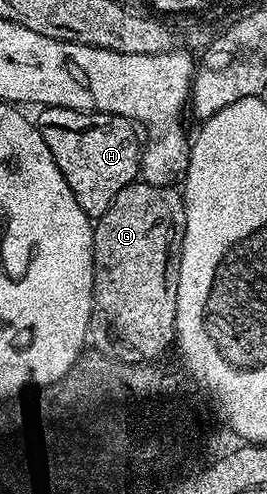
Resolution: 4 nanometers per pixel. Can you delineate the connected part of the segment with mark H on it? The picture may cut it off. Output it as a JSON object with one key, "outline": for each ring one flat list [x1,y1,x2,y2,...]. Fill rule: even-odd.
{"outline":[[50,105,38,108,36,113,35,124,41,130,43,143,47,143,47,151,51,151,59,171,63,171,75,203,91,219,101,217,115,195,138,180,143,145,140,140,137,142,134,122,114,113,88,113]]}

